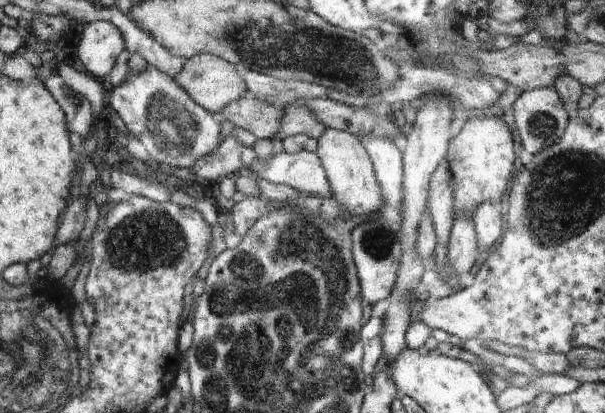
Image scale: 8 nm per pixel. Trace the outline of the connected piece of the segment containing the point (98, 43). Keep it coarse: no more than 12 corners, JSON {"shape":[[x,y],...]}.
{"shape":[[89,22],[77,47],[87,73],[109,75],[126,49],[111,22]]}

